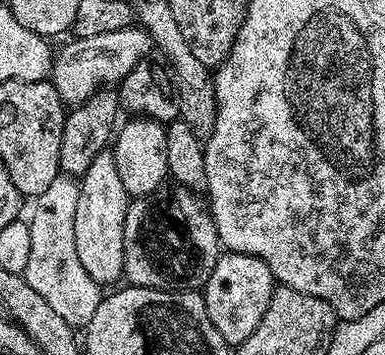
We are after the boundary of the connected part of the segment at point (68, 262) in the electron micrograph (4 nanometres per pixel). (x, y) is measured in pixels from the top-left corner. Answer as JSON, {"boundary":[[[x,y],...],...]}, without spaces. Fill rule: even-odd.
{"boundary":[[[62,174],[53,180],[44,194],[36,197],[35,210],[32,218],[29,218],[29,261],[22,275],[29,282],[29,286],[41,298],[45,298],[65,322],[69,322],[74,328],[85,328],[96,313],[103,292],[81,265],[81,258],[78,257],[74,245],[74,219],[78,197],[78,183],[72,177]]]}

